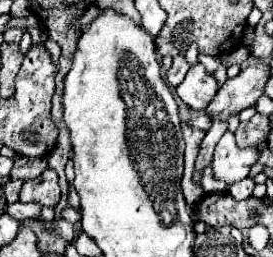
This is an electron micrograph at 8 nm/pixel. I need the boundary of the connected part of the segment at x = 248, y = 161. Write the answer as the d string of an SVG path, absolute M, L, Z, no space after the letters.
M225 131L225 135L219 139L219 143L215 147L215 155L211 161L213 177L231 185L235 181L245 179L255 161L257 161L257 151L239 149L233 141L231 131Z

